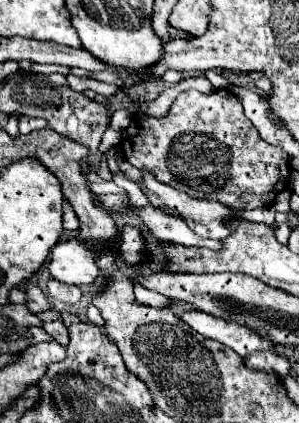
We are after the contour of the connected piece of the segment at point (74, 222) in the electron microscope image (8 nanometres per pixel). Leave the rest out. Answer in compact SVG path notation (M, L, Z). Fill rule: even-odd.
M68 202L62 204L62 210L64 210L64 230L78 230L78 218L74 210L70 210Z

